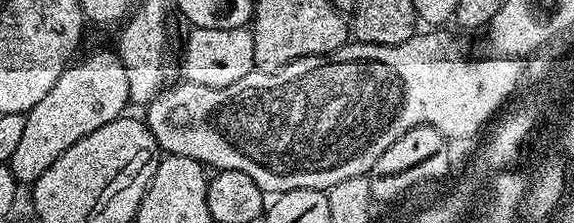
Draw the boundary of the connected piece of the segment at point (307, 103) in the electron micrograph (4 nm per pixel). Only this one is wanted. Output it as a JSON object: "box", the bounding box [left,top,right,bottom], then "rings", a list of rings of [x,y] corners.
{"box":[143,30,523,194],"rings":[[[425,30],[407,38],[407,42],[399,42],[395,46],[379,46],[378,44],[358,44],[346,42],[341,48],[323,56],[299,57],[290,61],[282,69],[273,73],[252,71],[237,82],[222,88],[195,85],[188,82],[180,82],[174,88],[167,87],[159,91],[157,96],[144,109],[143,119],[146,126],[151,130],[158,149],[170,156],[186,156],[206,166],[212,166],[215,170],[239,170],[247,174],[266,194],[280,194],[291,190],[303,190],[304,188],[320,188],[328,190],[335,186],[335,182],[343,182],[343,178],[355,178],[364,176],[379,162],[379,158],[392,146],[407,130],[412,128],[433,128],[446,141],[465,140],[473,136],[477,131],[484,129],[504,109],[507,101],[518,90],[518,84],[523,79],[521,73],[522,61],[508,56],[489,54],[486,60],[465,60],[461,48],[445,33],[445,30]]]}

